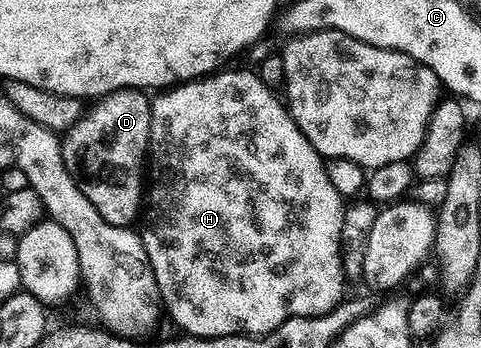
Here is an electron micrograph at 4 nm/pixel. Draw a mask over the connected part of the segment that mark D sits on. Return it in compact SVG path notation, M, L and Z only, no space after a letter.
M121 89L98 98L90 110L86 110L76 123L66 130L61 139L61 154L69 173L82 186L83 195L87 196L99 215L112 226L132 226L143 205L145 193L145 168L149 149L152 102L150 96L138 89Z

